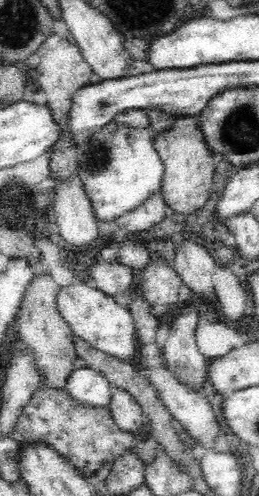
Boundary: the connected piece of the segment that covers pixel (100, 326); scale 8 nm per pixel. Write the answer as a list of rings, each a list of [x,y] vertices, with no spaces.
[[[74,280],[72,285],[60,288],[57,293],[57,309],[75,337],[92,347],[124,362],[128,362],[138,351],[139,342],[131,313],[124,305],[120,307],[114,296],[106,295],[93,284]]]

